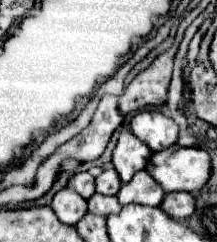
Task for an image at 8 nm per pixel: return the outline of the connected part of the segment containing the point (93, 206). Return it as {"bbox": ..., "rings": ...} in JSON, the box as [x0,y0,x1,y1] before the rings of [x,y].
{"bbox":[88,193,122,217],"rings":[[[96,193],[92,199],[88,199],[88,213],[94,213],[94,215],[102,215],[102,217],[118,215],[120,209],[122,207],[118,203],[118,197],[106,197]]]}

